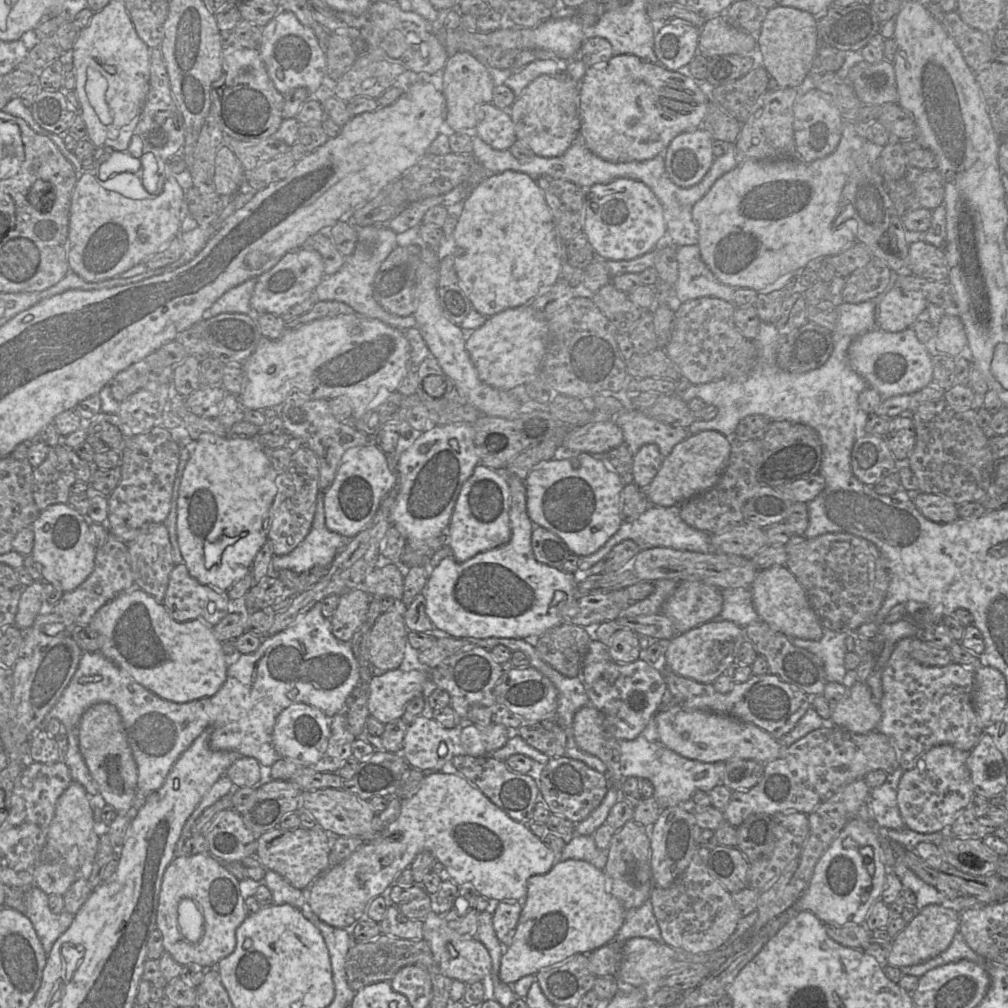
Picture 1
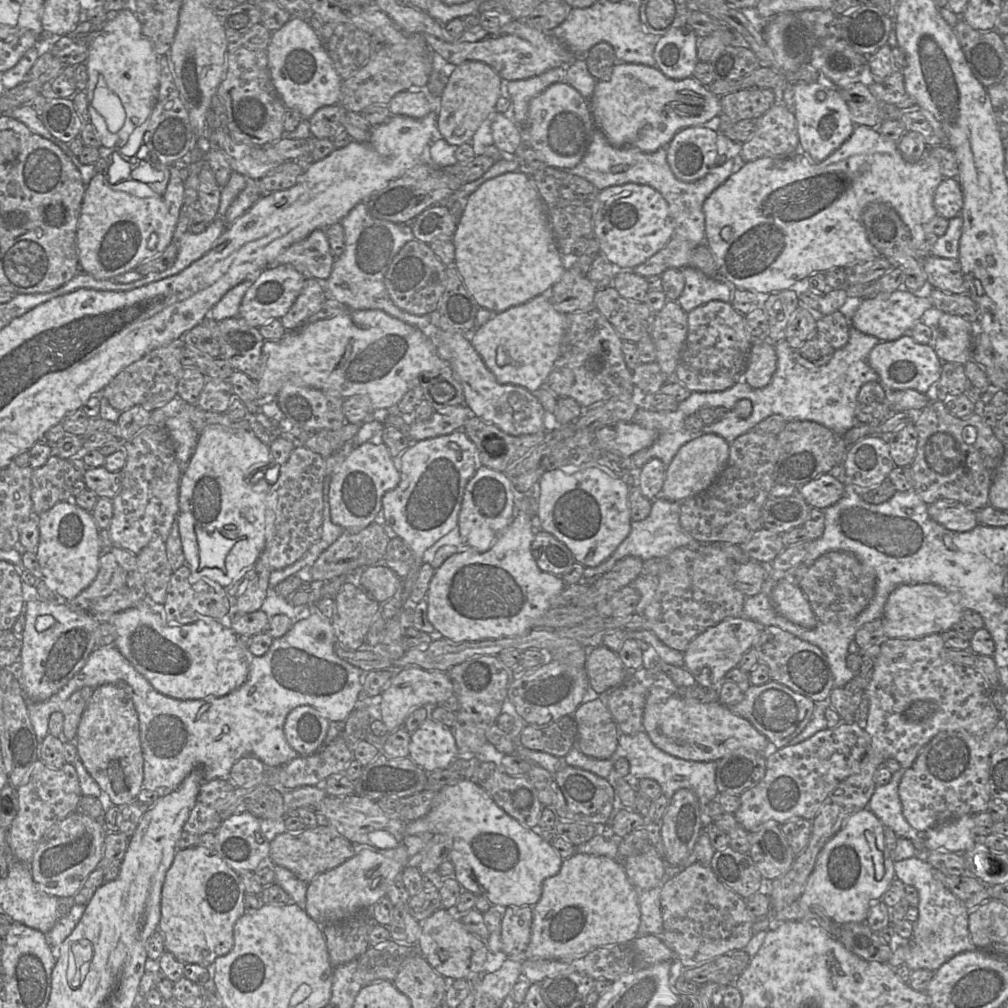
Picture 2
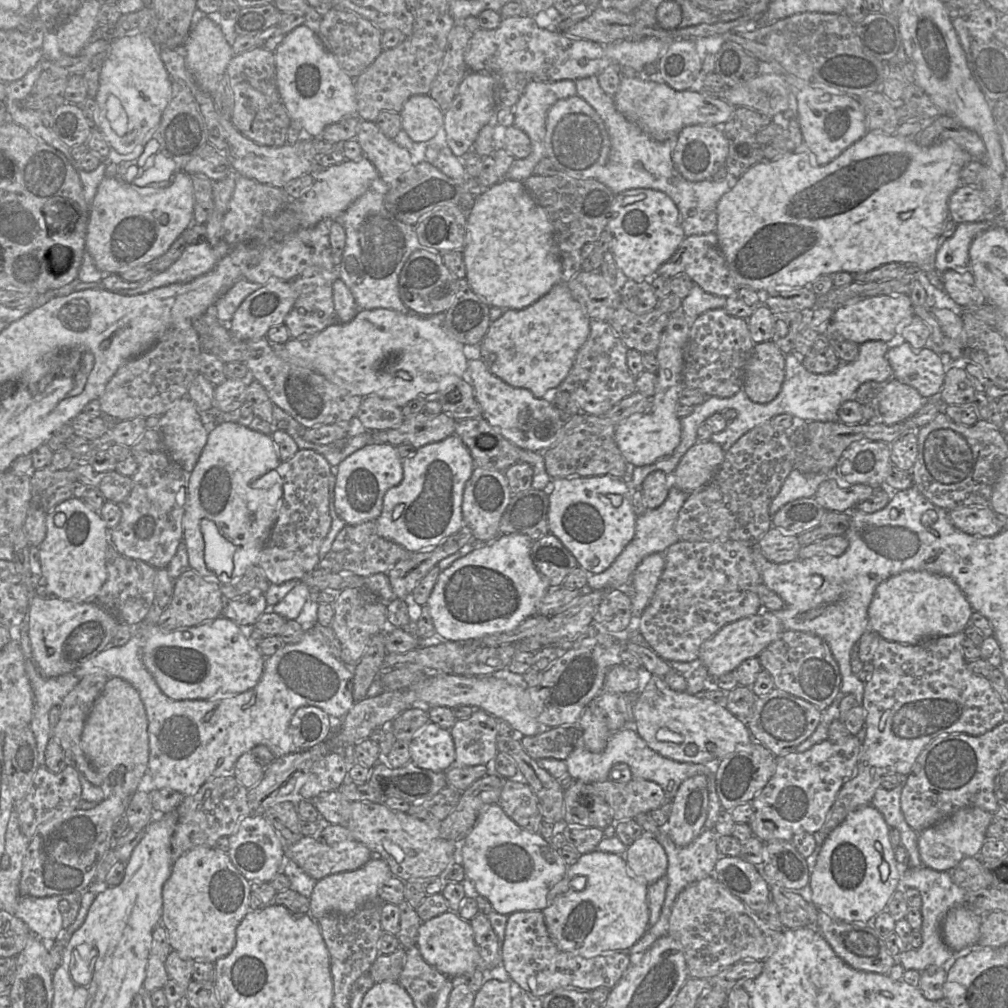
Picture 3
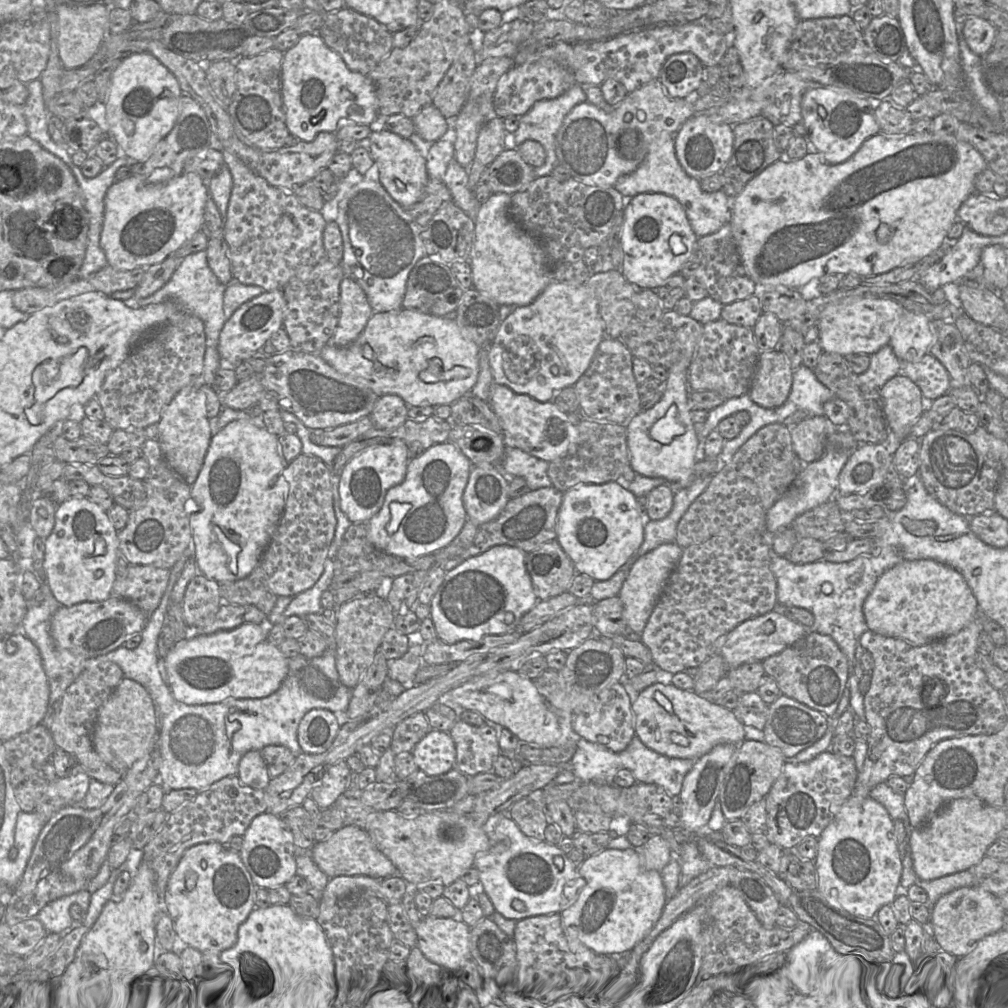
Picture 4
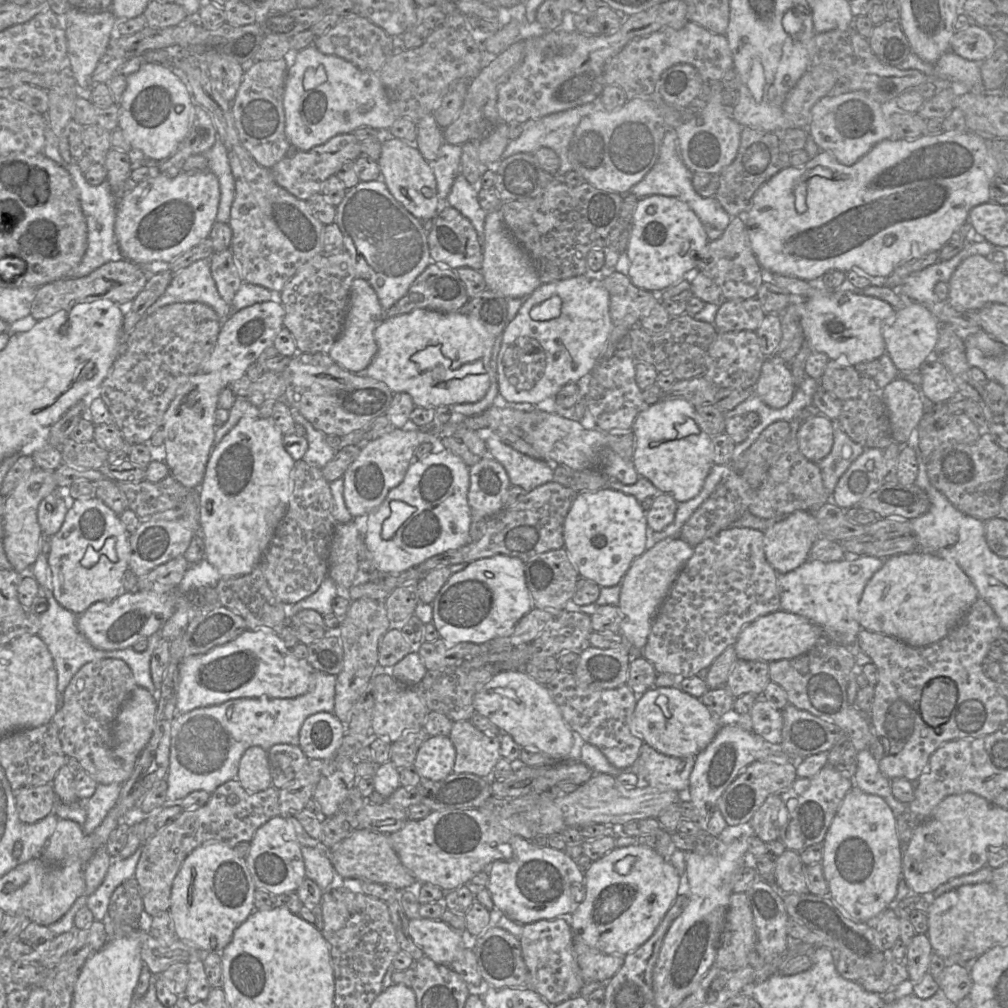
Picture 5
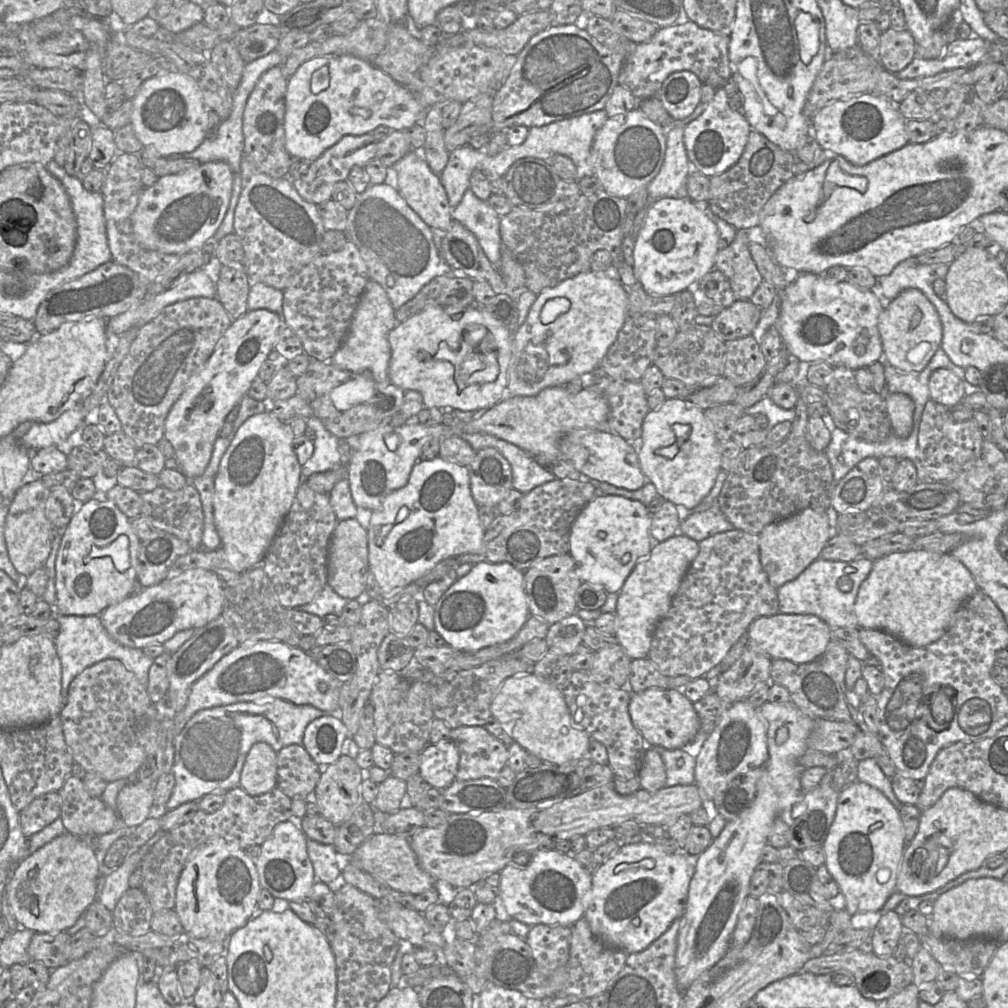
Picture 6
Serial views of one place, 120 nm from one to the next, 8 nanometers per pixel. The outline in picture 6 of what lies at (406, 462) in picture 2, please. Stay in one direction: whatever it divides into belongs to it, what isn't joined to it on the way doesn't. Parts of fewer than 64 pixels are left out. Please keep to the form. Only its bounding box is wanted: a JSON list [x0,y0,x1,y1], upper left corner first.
[367,456,484,593]

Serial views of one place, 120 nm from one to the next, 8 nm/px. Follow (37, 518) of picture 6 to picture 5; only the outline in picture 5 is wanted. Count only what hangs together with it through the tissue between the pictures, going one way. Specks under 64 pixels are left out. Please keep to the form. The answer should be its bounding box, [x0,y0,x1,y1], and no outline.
[3,469,57,575]

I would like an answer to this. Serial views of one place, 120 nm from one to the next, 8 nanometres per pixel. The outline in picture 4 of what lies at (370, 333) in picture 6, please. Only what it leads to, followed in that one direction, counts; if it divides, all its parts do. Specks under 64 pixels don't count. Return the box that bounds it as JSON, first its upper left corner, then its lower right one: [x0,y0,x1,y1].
[332,279,373,347]

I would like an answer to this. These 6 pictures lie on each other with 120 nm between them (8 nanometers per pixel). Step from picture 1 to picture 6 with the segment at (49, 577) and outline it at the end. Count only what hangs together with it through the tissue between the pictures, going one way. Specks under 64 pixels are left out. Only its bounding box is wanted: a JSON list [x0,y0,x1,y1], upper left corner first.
[55,499,141,615]

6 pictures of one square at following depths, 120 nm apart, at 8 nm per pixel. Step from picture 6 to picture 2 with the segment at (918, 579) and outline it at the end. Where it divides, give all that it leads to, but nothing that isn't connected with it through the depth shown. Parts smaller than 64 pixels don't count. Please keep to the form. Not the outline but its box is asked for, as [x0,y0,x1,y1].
[882,584,963,639]

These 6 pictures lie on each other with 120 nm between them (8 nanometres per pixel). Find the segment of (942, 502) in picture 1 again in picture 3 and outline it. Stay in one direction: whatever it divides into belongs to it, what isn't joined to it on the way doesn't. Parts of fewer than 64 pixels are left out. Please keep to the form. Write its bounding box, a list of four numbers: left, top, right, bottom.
[948,506,1003,537]

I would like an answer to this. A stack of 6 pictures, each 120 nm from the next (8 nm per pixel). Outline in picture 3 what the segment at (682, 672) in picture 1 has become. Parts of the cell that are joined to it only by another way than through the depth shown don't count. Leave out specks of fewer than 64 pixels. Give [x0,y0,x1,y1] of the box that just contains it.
[699,610,784,679]

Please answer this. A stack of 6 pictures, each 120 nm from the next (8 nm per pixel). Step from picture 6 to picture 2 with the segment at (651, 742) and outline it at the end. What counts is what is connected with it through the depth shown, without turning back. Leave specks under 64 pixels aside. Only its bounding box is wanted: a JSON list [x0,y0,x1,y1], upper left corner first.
[641,687,771,761]

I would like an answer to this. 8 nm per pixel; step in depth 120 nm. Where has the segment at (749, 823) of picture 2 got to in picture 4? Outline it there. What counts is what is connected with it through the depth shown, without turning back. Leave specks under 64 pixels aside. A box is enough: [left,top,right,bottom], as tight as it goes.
[765,750,857,849]

